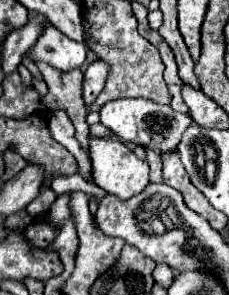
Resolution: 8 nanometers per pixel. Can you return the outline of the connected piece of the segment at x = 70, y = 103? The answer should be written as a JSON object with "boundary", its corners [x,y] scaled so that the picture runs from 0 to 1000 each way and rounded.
{"boundary":[[[166,210],[175,251],[210,285],[210,319],[183,353],[218,373],[288,373],[332,427],[332,468],[367,508],[384,508],[384,420],[376,420],[376,353],[358,339],[358,244],[349,231],[271,244],[201,210]]]}

